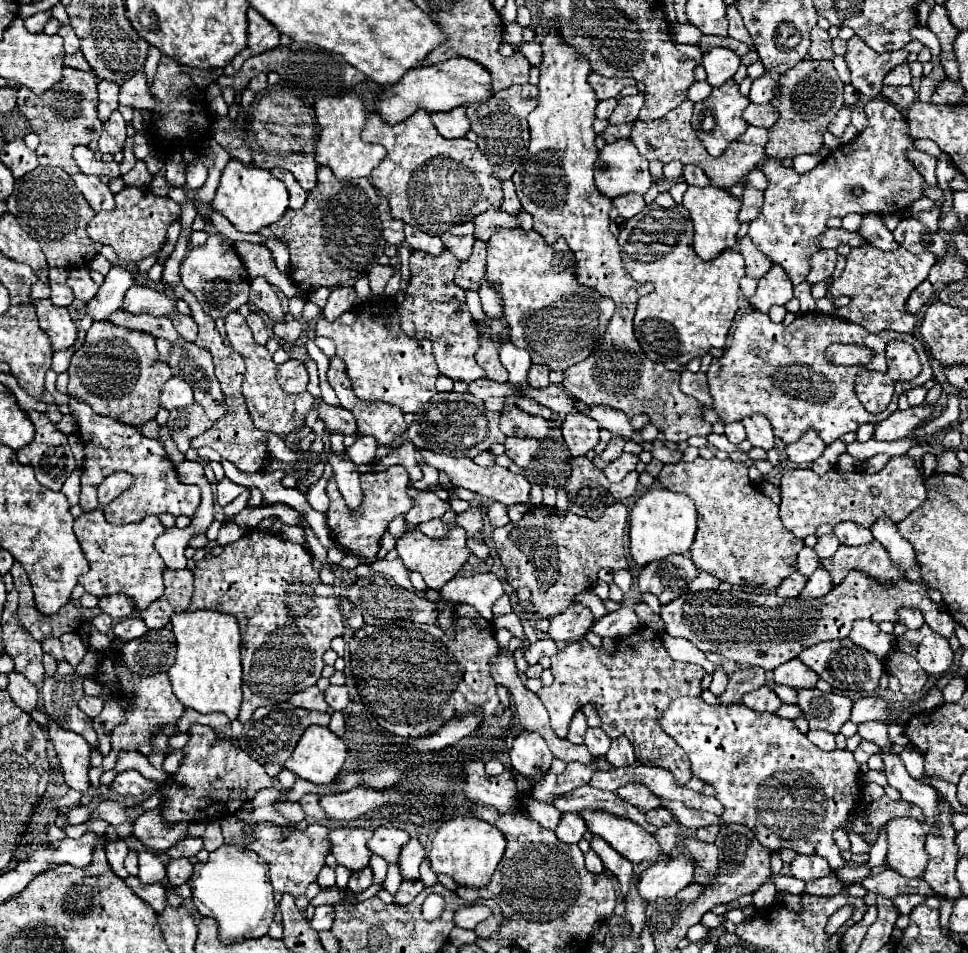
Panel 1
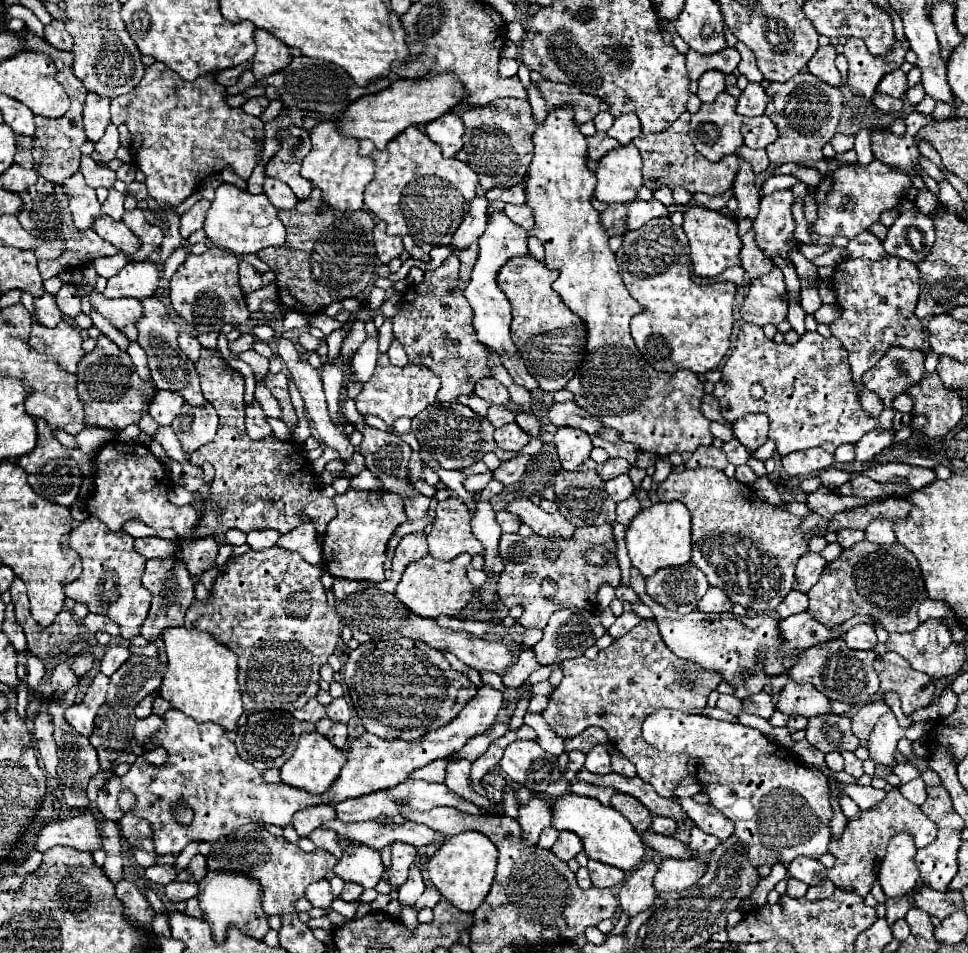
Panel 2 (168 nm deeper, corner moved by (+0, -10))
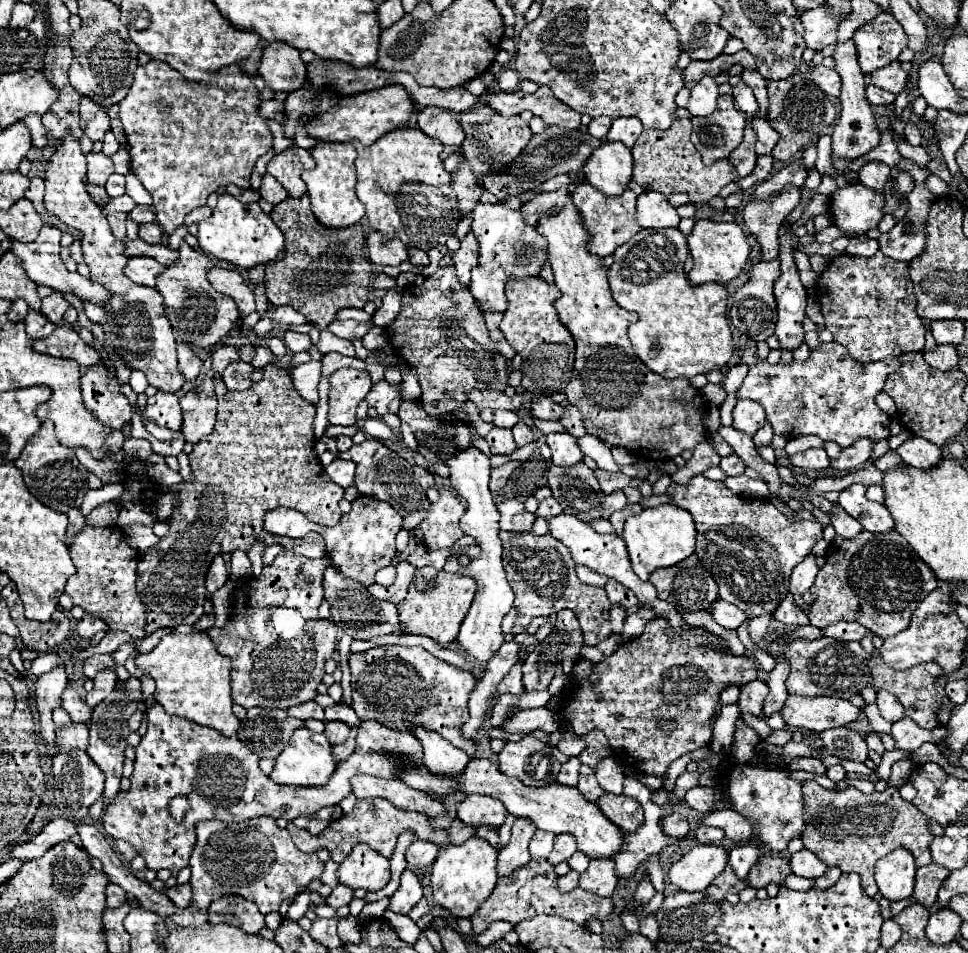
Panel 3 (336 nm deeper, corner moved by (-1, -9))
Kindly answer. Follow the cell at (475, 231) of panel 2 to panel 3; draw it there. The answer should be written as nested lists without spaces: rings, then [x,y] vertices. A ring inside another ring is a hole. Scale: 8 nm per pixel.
[[[464,161],[458,171],[452,173],[452,187],[458,195],[458,209],[462,217],[474,211],[474,207],[480,203],[480,189],[476,187],[476,177],[472,175],[468,163]]]

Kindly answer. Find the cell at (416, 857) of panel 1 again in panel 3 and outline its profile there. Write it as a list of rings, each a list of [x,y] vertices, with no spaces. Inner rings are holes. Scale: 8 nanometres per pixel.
[[[406,869],[402,873],[402,883],[400,883],[398,891],[390,899],[390,907],[388,909],[394,911],[394,913],[408,915],[408,911],[422,899],[422,895],[424,893],[422,893],[422,885],[420,885],[418,877],[410,869]]]

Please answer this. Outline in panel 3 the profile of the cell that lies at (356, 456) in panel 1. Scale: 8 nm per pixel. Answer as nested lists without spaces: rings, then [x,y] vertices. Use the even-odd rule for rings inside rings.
[[[334,459],[334,461],[326,467],[326,475],[328,475],[334,483],[342,485],[344,489],[354,483],[354,473],[356,473],[356,463],[344,461],[344,459]]]

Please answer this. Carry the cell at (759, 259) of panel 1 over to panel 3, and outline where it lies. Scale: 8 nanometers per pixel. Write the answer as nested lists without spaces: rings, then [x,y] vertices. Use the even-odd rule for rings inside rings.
[[[786,185],[784,191],[768,201],[748,201],[744,207],[744,225],[760,243],[760,253],[764,261],[772,261],[778,257],[778,231],[784,217],[798,205],[800,189],[794,185]]]

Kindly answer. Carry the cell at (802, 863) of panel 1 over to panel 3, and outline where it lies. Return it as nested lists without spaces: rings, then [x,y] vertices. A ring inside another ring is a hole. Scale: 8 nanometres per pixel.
[[[802,849],[798,853],[792,855],[790,859],[790,867],[792,867],[792,873],[794,875],[800,875],[800,877],[820,877],[824,875],[824,871],[828,869],[814,853],[810,853],[808,849]]]

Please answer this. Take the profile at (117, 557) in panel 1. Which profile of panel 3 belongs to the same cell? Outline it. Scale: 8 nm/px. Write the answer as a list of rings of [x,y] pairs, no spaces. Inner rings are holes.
[[[86,525],[80,533],[72,537],[72,545],[68,549],[78,571],[68,579],[64,591],[72,597],[74,605],[106,621],[110,629],[126,631],[134,639],[146,637],[144,603],[140,601],[140,595],[136,591],[138,553],[128,547],[124,533],[120,529]]]

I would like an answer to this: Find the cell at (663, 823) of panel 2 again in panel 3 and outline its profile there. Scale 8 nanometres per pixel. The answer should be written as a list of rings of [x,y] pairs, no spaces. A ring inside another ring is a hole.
[[[670,813],[670,815],[666,815],[664,821],[662,821],[662,829],[664,829],[666,835],[676,837],[676,839],[682,839],[682,837],[688,835],[690,825],[688,825],[688,821],[686,821],[680,813]]]

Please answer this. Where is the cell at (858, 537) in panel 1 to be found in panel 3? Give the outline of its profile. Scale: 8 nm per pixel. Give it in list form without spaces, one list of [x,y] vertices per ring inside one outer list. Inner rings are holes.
[[[834,507],[834,511],[830,513],[830,523],[834,525],[836,533],[844,539],[852,539],[862,531],[862,525],[858,519],[854,519],[852,515],[848,515],[842,507]]]

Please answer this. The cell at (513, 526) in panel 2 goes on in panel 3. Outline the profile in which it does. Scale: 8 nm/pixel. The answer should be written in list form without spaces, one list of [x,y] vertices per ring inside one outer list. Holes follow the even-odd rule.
[[[506,499],[498,503],[498,511],[500,511],[500,529],[512,531],[512,533],[530,531],[536,519],[536,515],[528,513],[524,509],[524,503],[518,499]]]

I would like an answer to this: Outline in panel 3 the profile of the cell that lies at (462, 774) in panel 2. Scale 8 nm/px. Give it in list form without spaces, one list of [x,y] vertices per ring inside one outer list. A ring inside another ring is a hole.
[[[412,729],[416,737],[420,737],[422,749],[424,749],[424,765],[430,773],[436,773],[440,777],[456,777],[460,775],[470,757],[468,753],[462,753],[462,749],[454,747],[448,739],[428,731],[428,729]]]

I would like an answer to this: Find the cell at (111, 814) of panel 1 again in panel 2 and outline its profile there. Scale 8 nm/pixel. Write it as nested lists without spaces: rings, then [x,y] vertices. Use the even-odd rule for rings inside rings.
[[[79,814],[69,820],[57,820],[43,826],[35,842],[35,850],[45,852],[53,846],[71,846],[75,850],[95,852],[101,848],[99,824],[91,814]]]

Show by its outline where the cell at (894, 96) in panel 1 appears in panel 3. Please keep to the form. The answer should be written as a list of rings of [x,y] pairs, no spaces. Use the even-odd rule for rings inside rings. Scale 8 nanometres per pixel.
[[[874,85],[866,87],[866,99],[872,105],[892,105],[894,103],[894,95],[892,93],[888,93],[884,89],[878,89]]]

